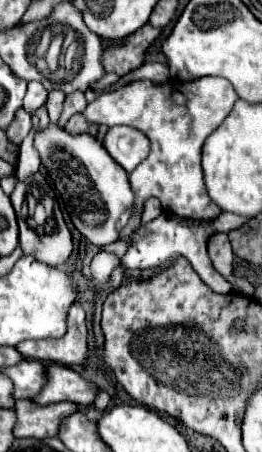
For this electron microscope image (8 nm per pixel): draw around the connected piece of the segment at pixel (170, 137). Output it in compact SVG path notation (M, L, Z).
M202 77L198 81L180 83L170 79L166 85L152 85L150 81L134 81L116 91L102 93L92 101L84 115L98 125L128 125L142 131L150 143L150 155L128 173L130 187L134 191L134 215L130 223L120 231L118 241L126 241L138 227L144 211L144 203L150 197L160 199L162 209L170 215L194 221L212 221L222 213L218 205L208 197L204 175L200 167L200 151L206 137L226 119L238 95L234 87L222 77Z

